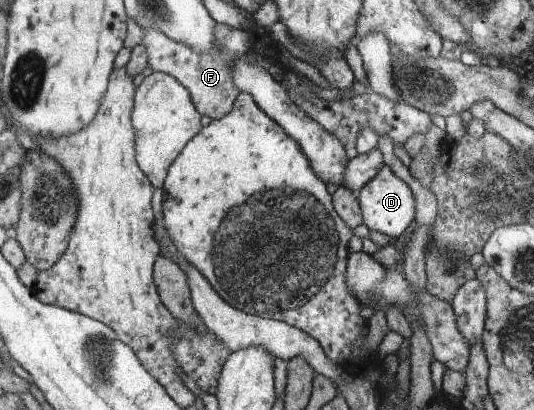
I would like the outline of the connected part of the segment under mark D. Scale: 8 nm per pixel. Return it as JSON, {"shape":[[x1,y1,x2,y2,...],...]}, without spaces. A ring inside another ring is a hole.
{"shape":[[384,166,380,173,368,182,364,189,357,194,359,205,363,217,363,224,373,232,398,238,406,232,406,228,416,221,416,198,412,188,394,174,394,170,389,166]]}

